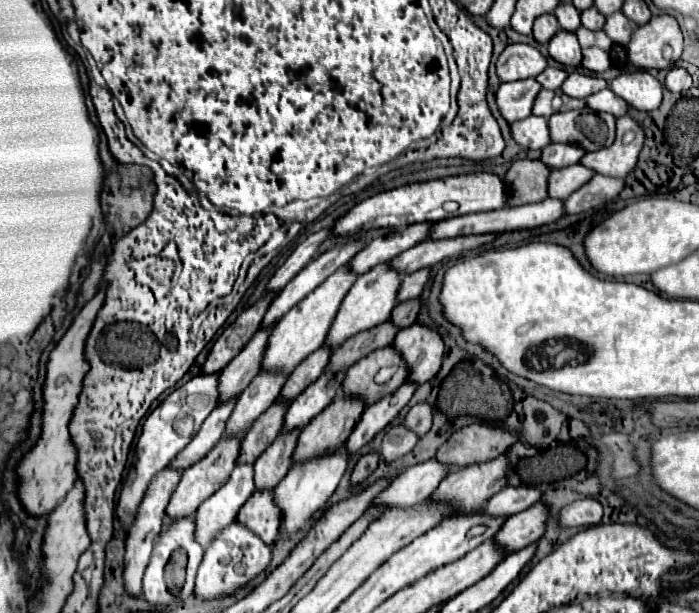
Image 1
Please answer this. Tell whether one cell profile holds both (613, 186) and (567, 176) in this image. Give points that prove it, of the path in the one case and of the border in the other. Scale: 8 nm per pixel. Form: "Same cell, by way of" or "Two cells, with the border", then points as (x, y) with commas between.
Two cells, with the border (563, 202), (566, 197), (575, 193), (582, 185), (588, 184), (588, 181), (591, 181), (595, 174)

